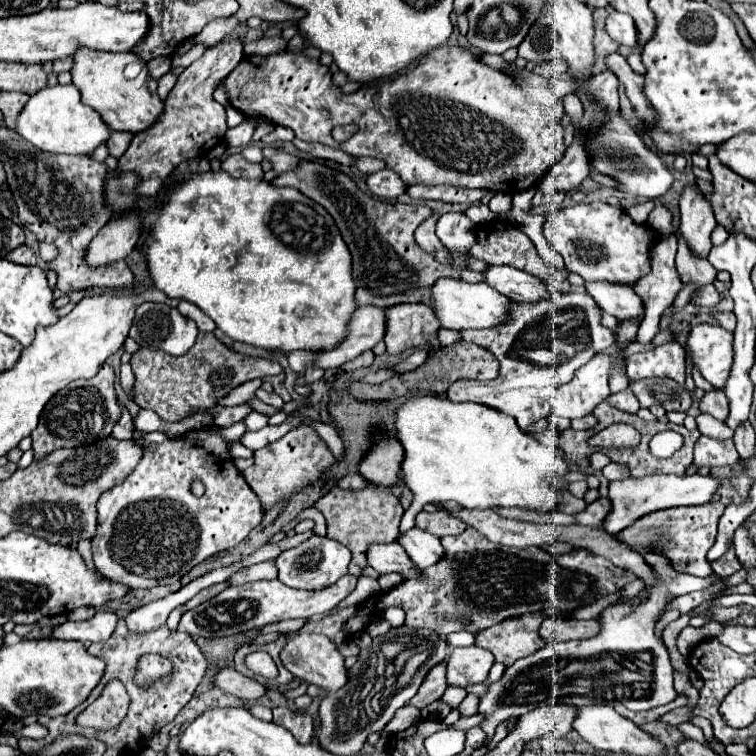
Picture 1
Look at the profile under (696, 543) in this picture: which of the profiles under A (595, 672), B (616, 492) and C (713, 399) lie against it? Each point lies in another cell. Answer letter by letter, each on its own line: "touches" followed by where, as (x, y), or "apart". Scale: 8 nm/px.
A: touches (674, 568)
B: touches (661, 509)
C: apart

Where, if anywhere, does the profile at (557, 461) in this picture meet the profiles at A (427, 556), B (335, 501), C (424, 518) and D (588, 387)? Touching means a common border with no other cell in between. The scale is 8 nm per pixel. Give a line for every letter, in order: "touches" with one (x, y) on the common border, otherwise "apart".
A: touches (406, 529)
B: touches (400, 522)
C: touches (417, 513)
D: apart

